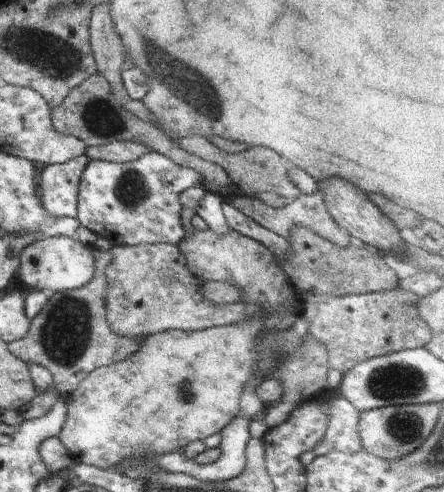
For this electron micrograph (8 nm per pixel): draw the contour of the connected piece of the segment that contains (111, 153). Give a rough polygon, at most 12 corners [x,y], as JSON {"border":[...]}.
{"border":[[139,141],[87,148],[89,161],[124,163],[149,151]]}

